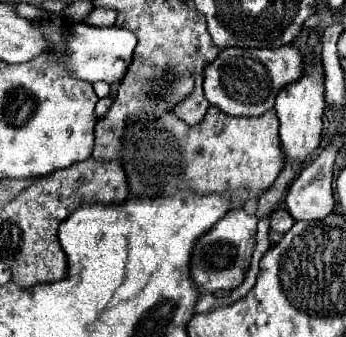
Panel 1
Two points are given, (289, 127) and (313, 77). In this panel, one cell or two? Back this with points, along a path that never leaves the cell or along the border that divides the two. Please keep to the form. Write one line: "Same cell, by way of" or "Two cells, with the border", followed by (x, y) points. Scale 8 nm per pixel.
Same cell, by way of (302, 105)

